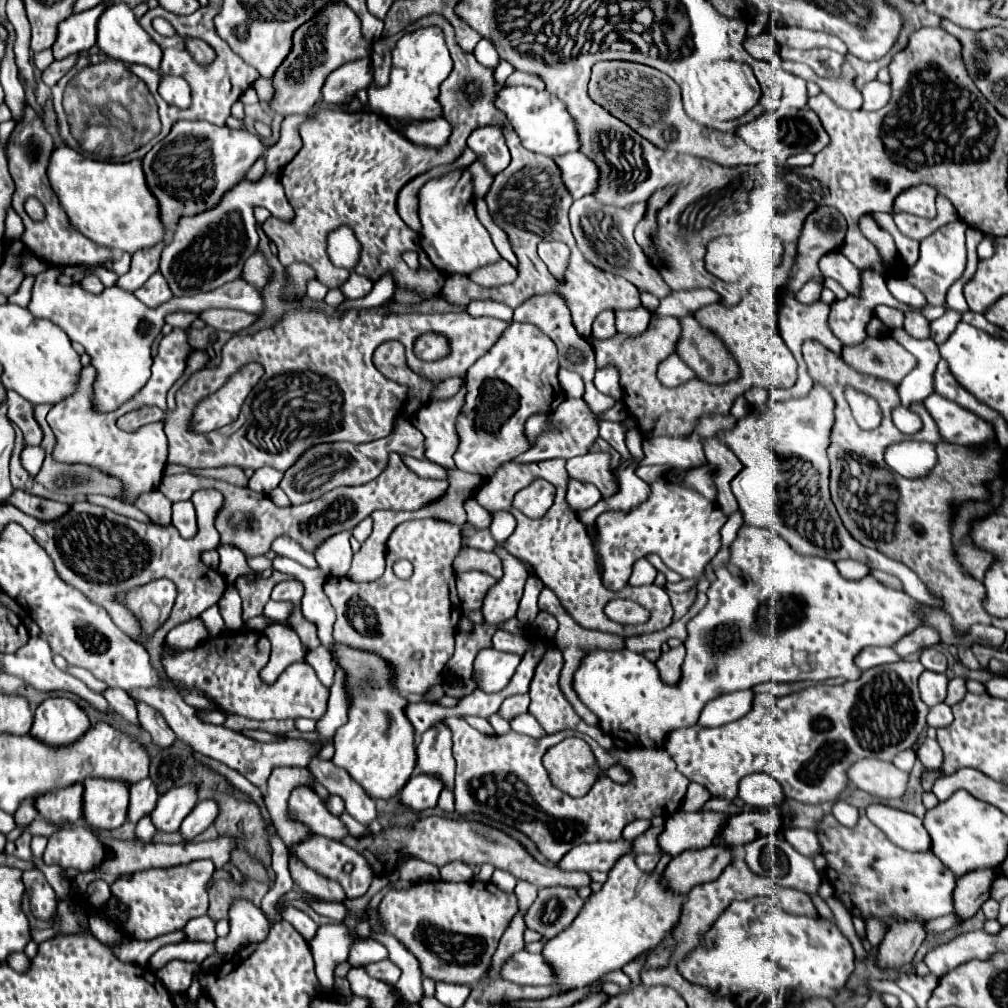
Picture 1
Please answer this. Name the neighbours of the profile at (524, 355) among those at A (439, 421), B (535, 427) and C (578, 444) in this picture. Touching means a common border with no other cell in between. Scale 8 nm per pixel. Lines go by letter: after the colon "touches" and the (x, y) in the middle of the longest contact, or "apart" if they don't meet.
A: touches (457, 419)
B: touches (525, 423)
C: touches (523, 453)

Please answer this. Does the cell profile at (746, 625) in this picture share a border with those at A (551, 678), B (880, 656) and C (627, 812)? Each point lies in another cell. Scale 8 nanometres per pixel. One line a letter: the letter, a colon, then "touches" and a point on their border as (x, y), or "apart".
A: touches (606, 732)
B: touches (867, 647)
C: touches (645, 747)

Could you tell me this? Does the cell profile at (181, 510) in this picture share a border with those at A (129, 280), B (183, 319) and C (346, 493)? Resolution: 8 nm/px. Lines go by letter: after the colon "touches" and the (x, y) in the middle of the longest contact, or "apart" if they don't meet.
A: apart
B: apart
C: touches (181, 500)

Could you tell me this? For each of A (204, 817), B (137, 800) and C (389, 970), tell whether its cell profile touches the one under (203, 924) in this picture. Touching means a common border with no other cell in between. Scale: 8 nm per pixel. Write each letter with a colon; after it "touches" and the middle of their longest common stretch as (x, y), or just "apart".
A: apart
B: apart
C: apart

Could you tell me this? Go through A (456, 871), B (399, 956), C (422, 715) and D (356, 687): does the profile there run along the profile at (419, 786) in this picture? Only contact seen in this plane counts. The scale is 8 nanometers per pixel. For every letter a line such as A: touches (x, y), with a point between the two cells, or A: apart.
A: apart
B: apart
C: apart
D: touches (406, 782)

